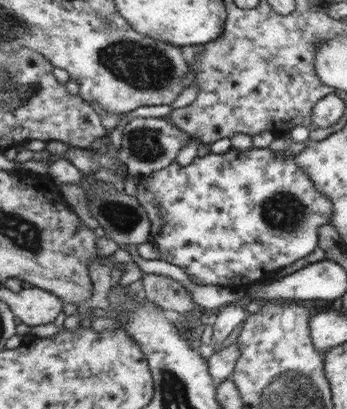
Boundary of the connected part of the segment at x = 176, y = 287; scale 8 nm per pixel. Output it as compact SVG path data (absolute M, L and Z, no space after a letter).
M146 273L140 281L145 300L156 303L178 317L189 313L195 306L189 292L171 277Z

